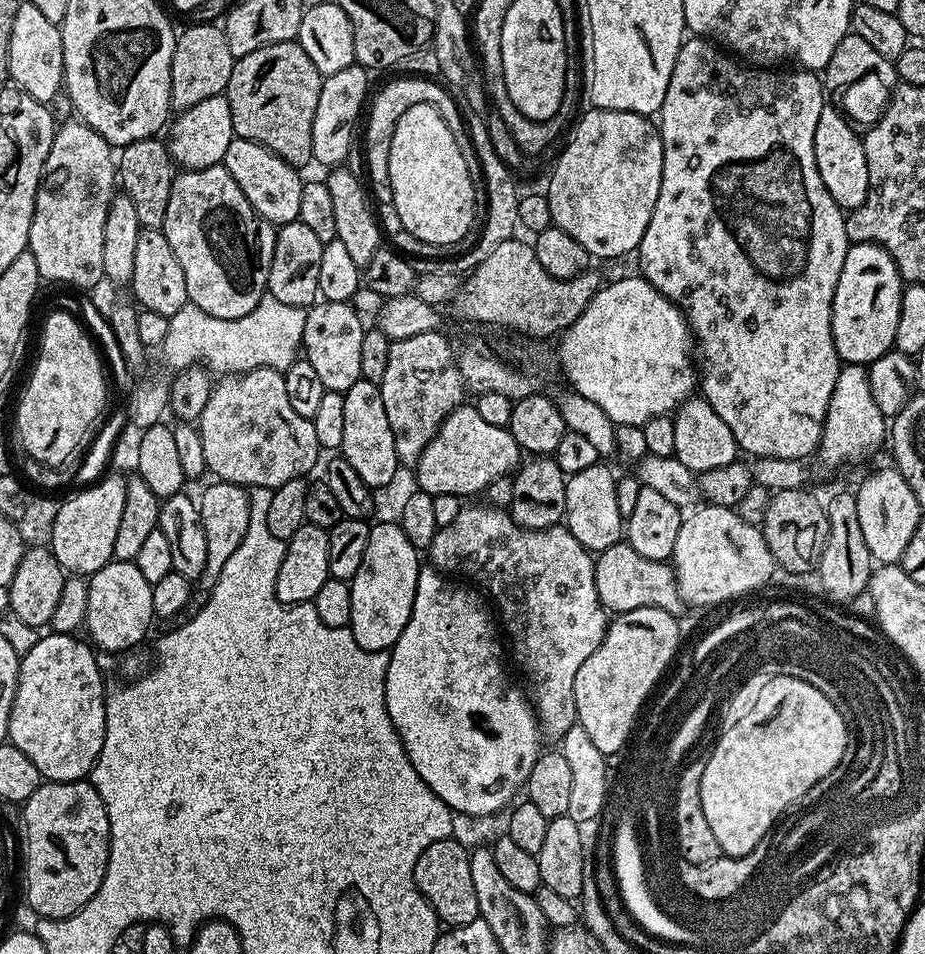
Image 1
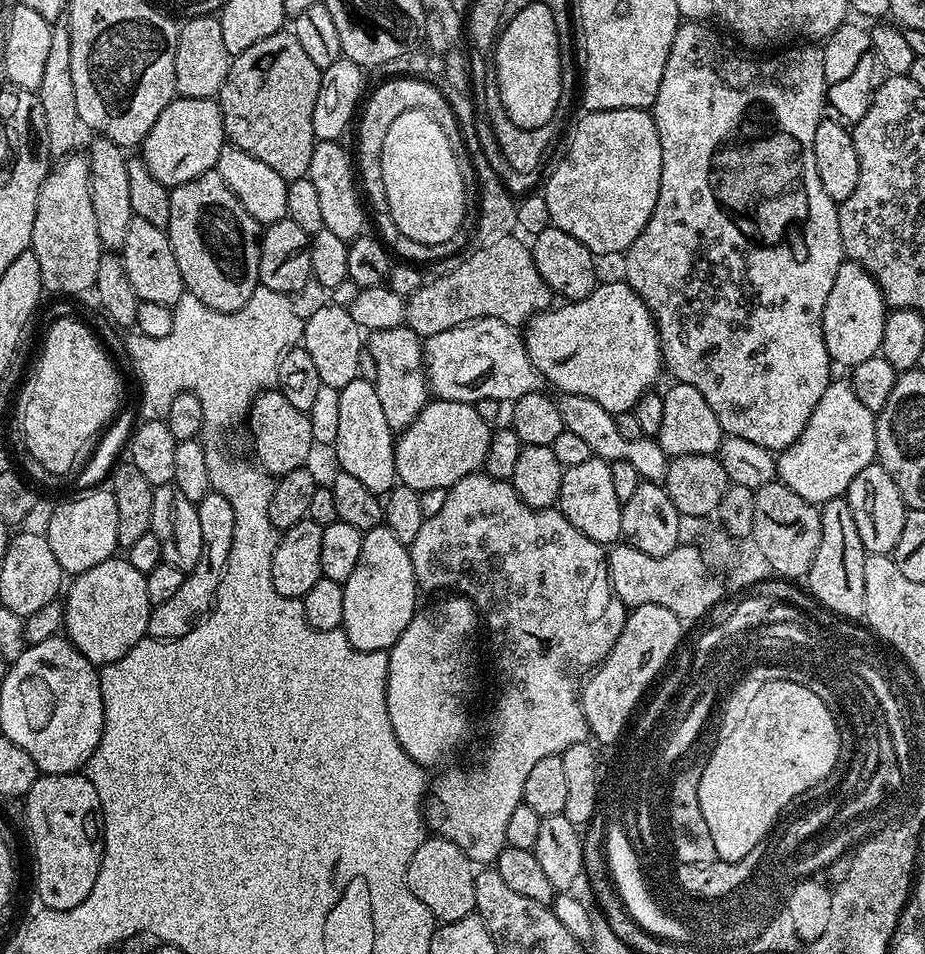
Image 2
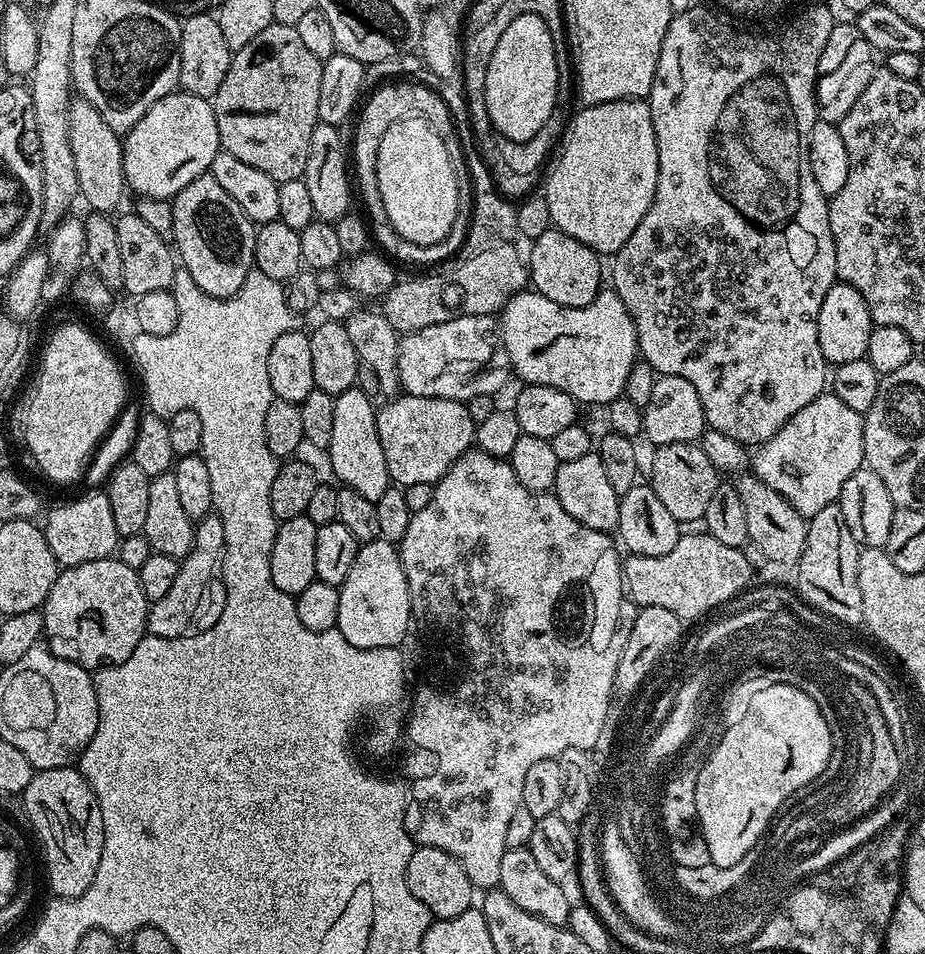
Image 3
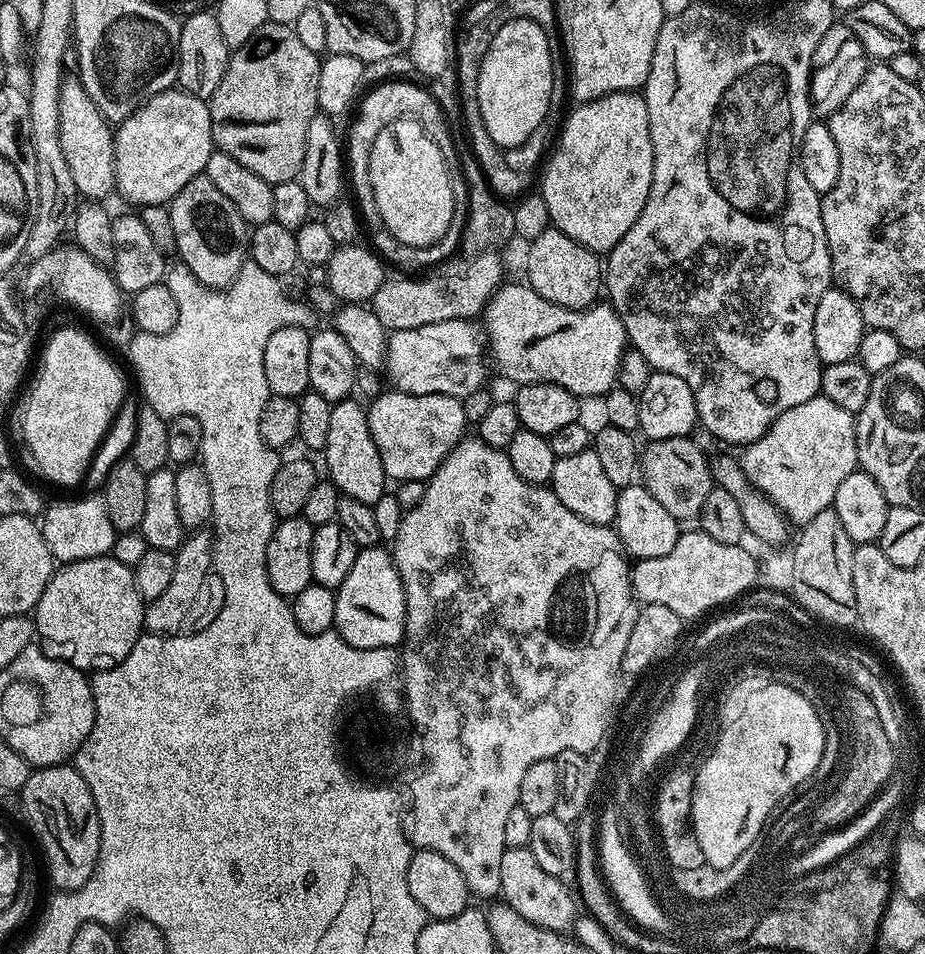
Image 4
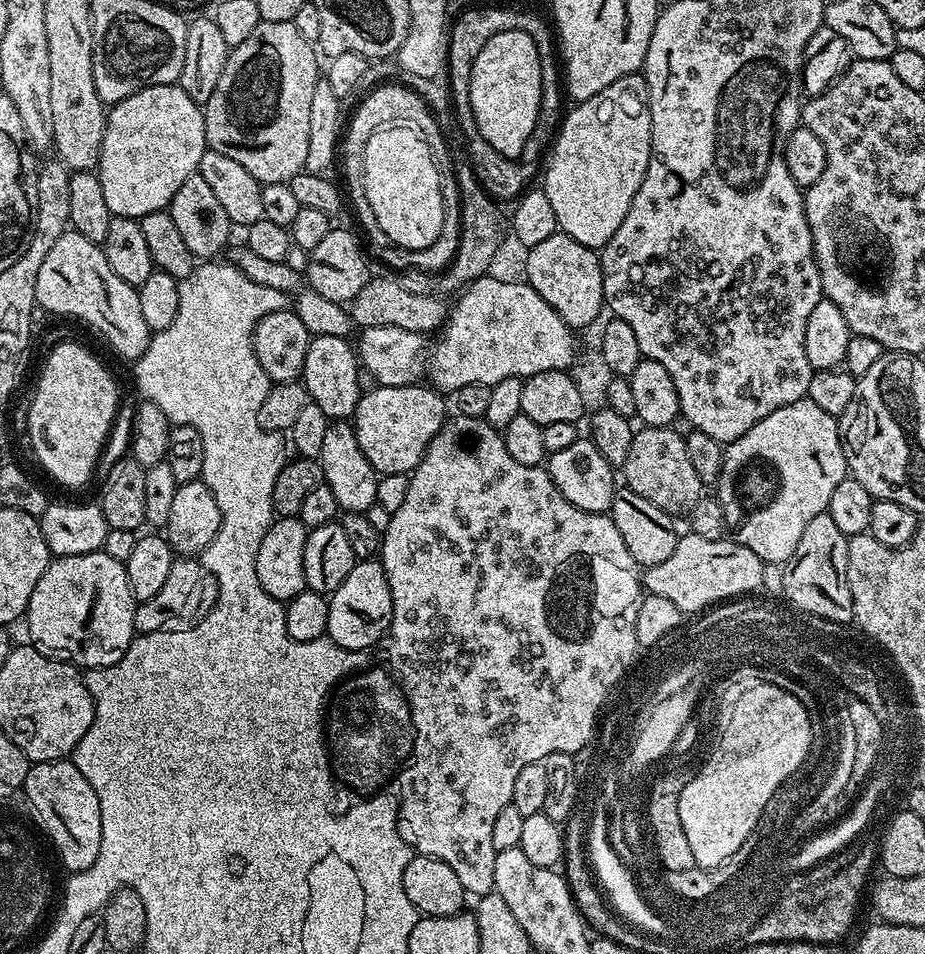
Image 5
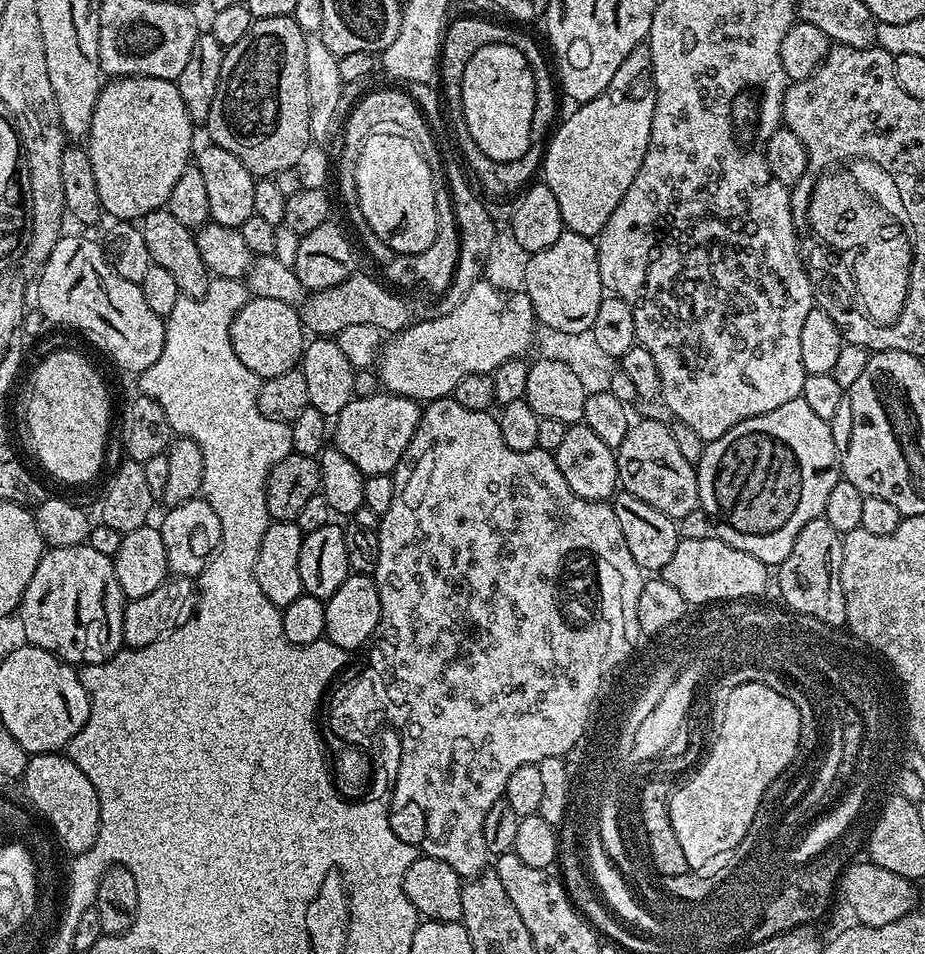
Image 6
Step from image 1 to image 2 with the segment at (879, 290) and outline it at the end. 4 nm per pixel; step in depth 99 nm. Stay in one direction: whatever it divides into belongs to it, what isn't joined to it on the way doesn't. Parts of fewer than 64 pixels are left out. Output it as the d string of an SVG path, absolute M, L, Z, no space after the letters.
M845 259L838 266L838 274L834 274L834 286L830 286L826 310L822 310L822 334L833 365L840 367L841 364L845 370L851 370L858 366L858 362L877 356L885 315L884 296L876 285L876 279L860 264Z

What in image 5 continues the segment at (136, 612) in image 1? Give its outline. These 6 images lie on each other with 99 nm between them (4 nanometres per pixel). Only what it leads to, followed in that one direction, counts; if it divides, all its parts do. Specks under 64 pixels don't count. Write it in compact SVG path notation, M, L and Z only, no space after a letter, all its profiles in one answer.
M103 550L90 554L55 557L42 574L42 578L38 578L30 594L30 602L26 609L27 643L44 656L51 656L53 660L65 660L81 670L114 666L122 658L122 654L126 654L132 637L137 635L134 626L137 603L132 596L130 582L126 578L124 561L110 558L110 554Z

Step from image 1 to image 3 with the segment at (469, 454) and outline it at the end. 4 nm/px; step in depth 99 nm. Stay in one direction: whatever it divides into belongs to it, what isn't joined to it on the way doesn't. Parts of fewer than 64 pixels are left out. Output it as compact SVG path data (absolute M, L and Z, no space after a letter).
M407 394L397 395L389 399L385 408L381 407L376 414L378 438L382 442L382 454L386 454L386 470L388 479L393 485L409 488L418 482L435 485L466 454L476 439L476 424L470 418L468 406L462 400L447 400L446 398L414 397Z

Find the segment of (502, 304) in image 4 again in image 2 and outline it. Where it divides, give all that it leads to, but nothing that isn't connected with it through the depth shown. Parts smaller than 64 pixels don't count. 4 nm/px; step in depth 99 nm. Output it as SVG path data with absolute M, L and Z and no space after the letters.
M623 279L609 284L597 283L596 289L586 298L561 303L561 308L549 306L546 311L532 317L523 329L524 345L530 354L530 362L549 385L560 388L561 393L582 394L582 398L594 398L602 410L630 412L638 401L650 391L652 384L662 373L660 335L652 320L650 310L636 291Z

